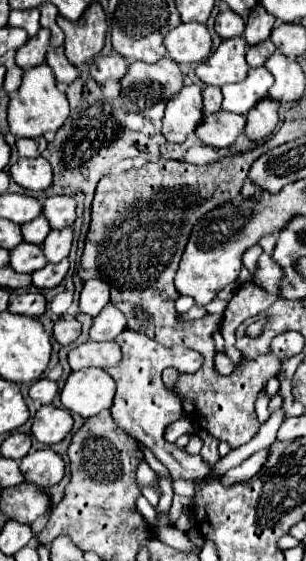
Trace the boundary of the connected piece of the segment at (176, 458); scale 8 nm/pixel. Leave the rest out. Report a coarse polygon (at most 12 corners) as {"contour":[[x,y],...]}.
{"contour":[[124,329],[114,421],[164,463],[198,479],[200,455],[164,439],[180,401],[162,371],[195,373],[203,356]]}

